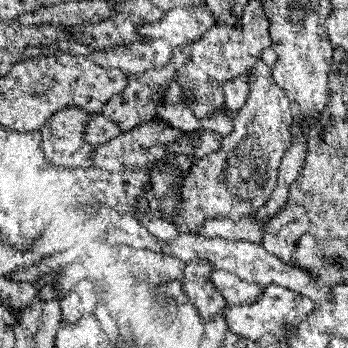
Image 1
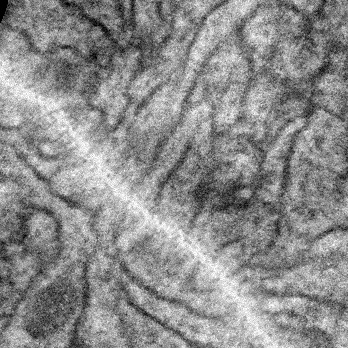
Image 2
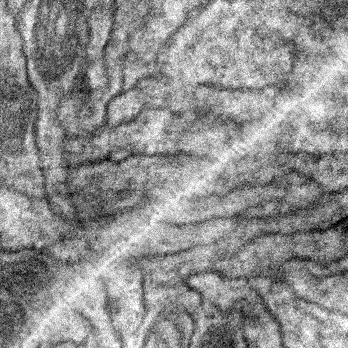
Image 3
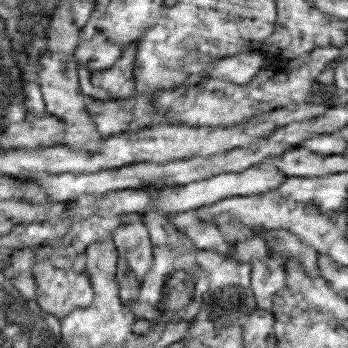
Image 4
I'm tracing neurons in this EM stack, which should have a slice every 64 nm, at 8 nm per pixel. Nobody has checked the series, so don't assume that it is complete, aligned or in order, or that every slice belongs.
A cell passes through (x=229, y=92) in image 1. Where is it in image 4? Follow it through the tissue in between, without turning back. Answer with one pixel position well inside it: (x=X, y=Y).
(x=118, y=81)

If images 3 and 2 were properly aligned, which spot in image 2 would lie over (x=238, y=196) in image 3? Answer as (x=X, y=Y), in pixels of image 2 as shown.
(x=207, y=109)

